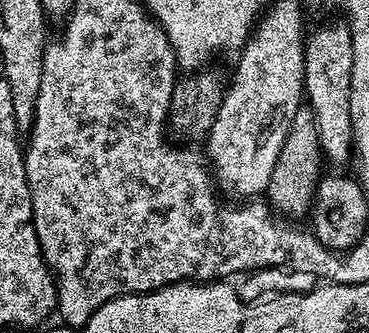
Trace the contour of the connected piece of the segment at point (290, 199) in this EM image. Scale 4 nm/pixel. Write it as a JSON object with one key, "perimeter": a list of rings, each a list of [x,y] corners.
{"perimeter":[[[307,106],[301,107],[291,118],[291,130],[283,138],[283,150],[275,158],[275,170],[271,170],[271,182],[267,189],[267,203],[278,216],[284,216],[294,222],[300,216],[308,217],[313,206],[313,195],[323,175],[323,157],[319,146],[319,129],[315,127],[315,114]]]}

